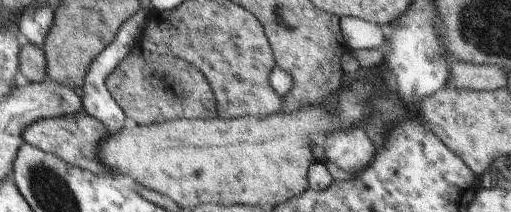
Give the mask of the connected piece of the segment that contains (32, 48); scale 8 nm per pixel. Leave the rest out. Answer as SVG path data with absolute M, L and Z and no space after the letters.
M26 41L20 52L20 70L26 83L43 83L50 80L46 49Z

